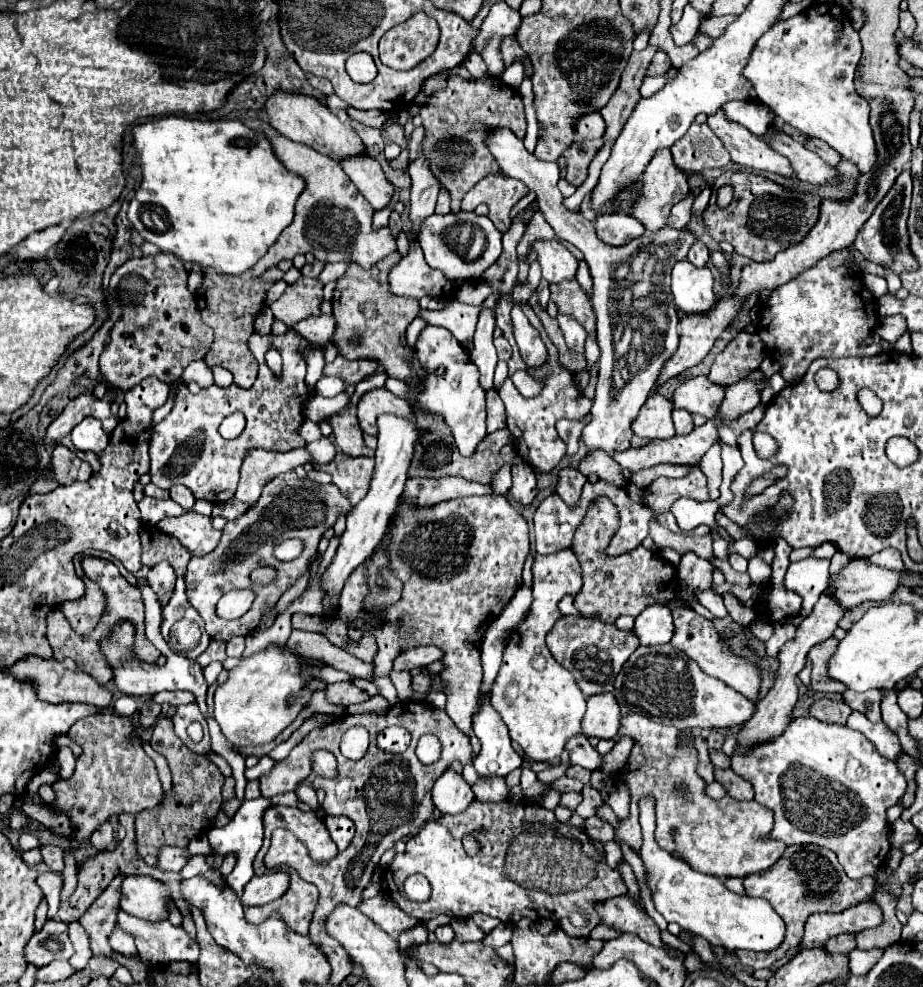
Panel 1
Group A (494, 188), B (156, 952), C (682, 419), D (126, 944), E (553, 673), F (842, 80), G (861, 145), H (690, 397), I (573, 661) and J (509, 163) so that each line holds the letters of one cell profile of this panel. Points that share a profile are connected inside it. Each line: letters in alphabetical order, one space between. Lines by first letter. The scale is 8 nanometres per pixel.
A
B
C
D
E
F G
H
I
J

